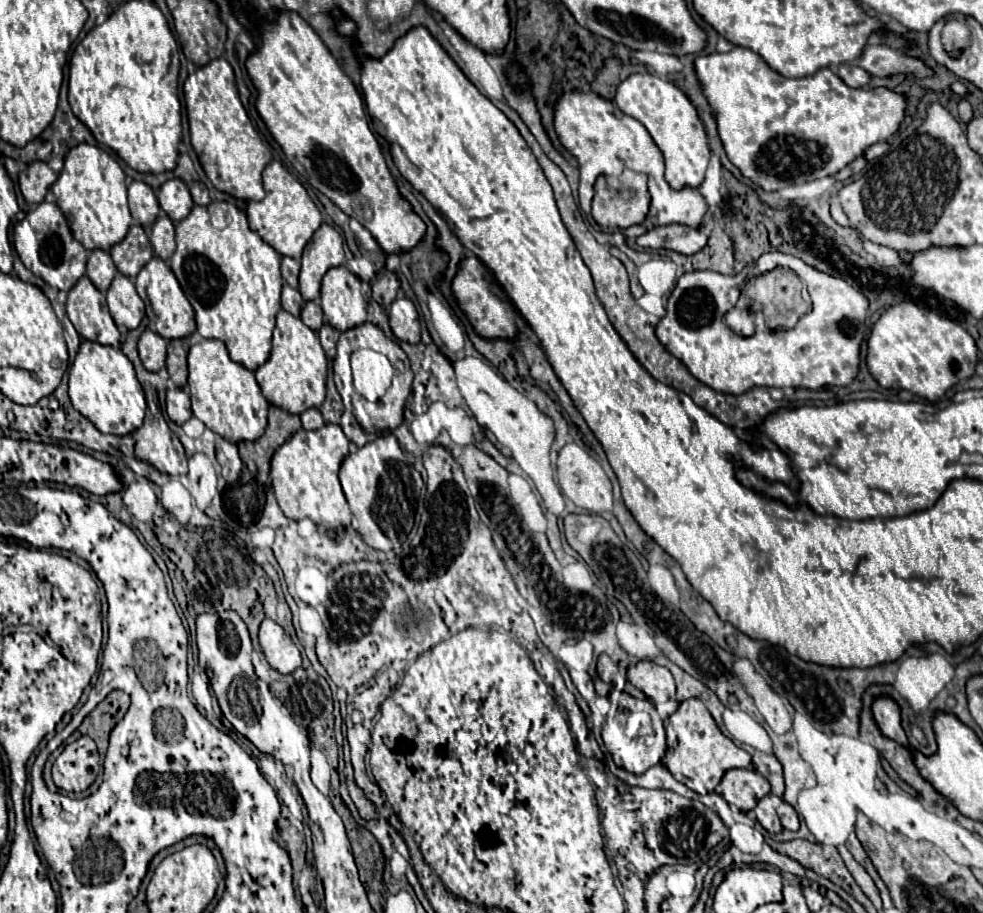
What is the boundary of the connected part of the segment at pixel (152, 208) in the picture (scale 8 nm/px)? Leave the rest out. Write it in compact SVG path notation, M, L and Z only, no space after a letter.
M133 180L127 186L127 190L129 190L129 208L133 220L139 222L143 228L149 228L161 212L153 188L141 180Z

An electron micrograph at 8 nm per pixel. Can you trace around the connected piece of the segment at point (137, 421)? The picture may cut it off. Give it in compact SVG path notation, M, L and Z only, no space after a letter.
M81 340L77 356L69 368L69 398L77 412L107 434L133 432L143 424L147 408L141 384L135 378L129 358L113 346L103 346L91 340Z

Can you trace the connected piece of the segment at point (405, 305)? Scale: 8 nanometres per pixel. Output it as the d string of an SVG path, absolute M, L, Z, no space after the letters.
M397 298L389 308L389 324L399 340L417 344L421 340L421 322L415 304L409 298Z

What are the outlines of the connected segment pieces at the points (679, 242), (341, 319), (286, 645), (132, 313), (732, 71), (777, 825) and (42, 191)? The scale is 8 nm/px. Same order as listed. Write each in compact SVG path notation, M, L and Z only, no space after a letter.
M683 224L657 226L637 238L637 244L643 248L665 248L679 254L697 254L707 244L707 234L701 228L689 228Z
M347 266L331 268L323 276L319 302L325 320L341 332L367 320L367 302L361 294L361 280Z
M263 620L259 628L259 642L267 662L281 674L291 674L301 666L301 652L291 636L273 620Z
M117 274L107 290L107 304L115 324L125 326L129 330L137 328L145 316L145 304L139 298L135 284L129 276Z
M739 46L725 54L715 52L697 56L695 72L701 90L713 110L717 132L729 160L739 168L739 172L745 178L749 178L755 186L759 186L765 192L781 190L791 184L819 180L833 174L836 174L835 178L838 181L844 181L862 172L867 165L867 161L861 156L863 150L895 134L905 116L905 98L887 88L849 88L829 68L821 68L805 78L783 78L781 74L773 72L761 56Z
M765 796L757 802L755 806L755 816L757 816L757 822L771 834L777 834L783 830L781 822L779 822L779 816L773 808L773 802L771 802L771 796Z
M35 160L19 174L19 188L29 204L39 204L55 180L57 174L47 166L47 162Z

